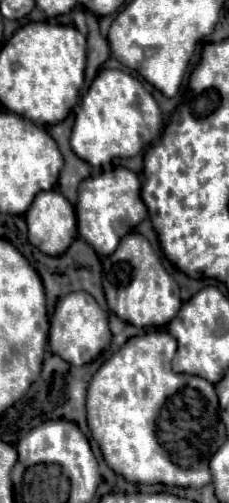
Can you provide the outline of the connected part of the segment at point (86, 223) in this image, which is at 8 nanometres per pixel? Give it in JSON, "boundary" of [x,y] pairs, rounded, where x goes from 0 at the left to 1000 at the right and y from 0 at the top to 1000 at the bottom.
{"boundary":[[[502,332],[493,340],[389,352],[345,368],[328,419],[345,471],[362,471],[432,507],[485,507],[511,495],[528,471],[572,463],[642,427],[642,412],[616,396],[616,360],[572,336],[546,332]]]}

